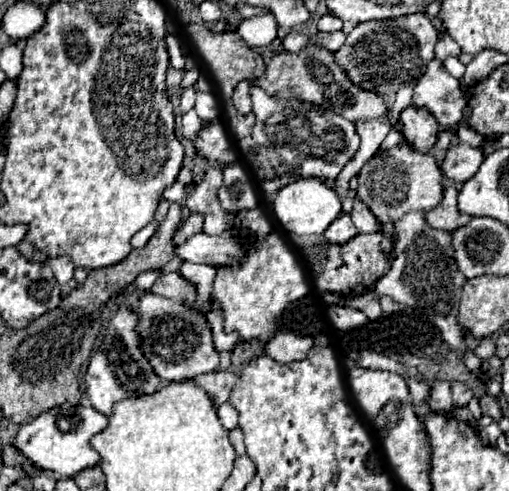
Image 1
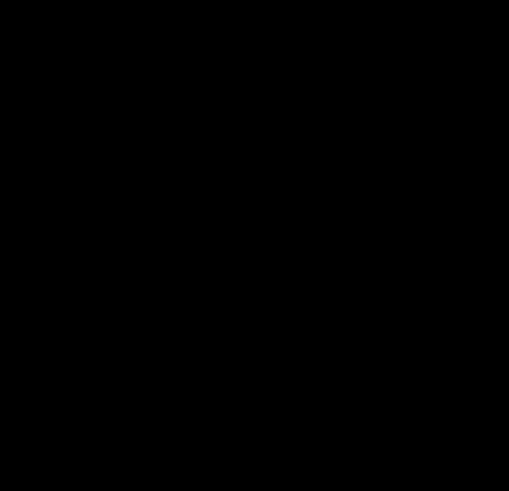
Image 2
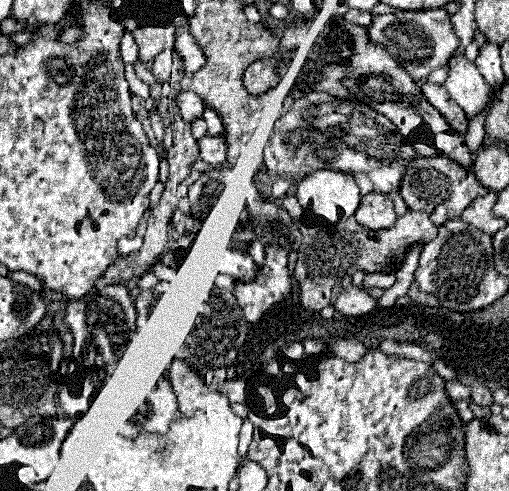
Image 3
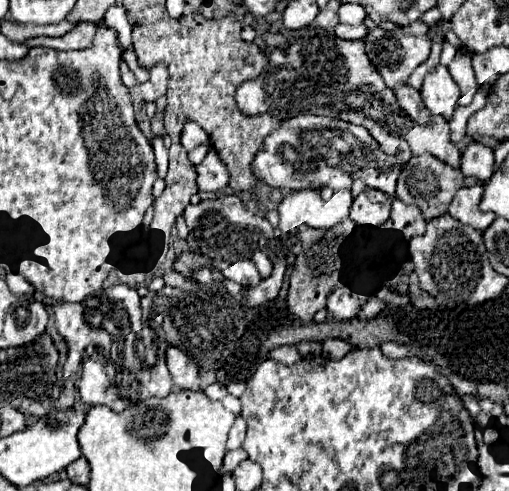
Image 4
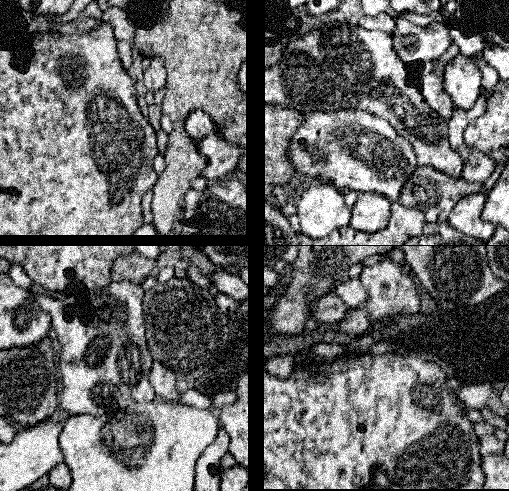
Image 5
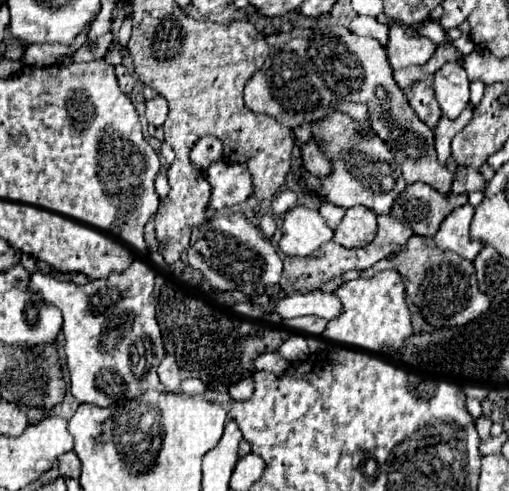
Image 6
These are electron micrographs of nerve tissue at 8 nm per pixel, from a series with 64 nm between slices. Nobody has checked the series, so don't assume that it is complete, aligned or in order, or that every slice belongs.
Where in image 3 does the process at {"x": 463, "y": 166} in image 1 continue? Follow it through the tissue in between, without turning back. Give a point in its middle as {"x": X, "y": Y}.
{"x": 493, "y": 168}

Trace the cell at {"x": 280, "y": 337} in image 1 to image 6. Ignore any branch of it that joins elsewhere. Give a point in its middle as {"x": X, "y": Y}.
{"x": 272, "y": 363}

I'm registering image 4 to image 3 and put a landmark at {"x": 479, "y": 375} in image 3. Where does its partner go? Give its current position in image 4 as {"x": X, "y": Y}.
{"x": 486, "y": 378}

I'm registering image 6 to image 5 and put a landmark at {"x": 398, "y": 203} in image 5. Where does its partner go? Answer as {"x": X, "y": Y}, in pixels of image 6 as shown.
{"x": 384, "y": 217}

